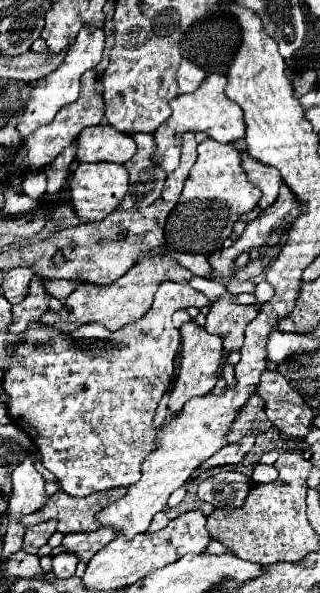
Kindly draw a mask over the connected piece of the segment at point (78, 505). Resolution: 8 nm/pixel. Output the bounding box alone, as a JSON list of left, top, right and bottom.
[22,488,128,534]

